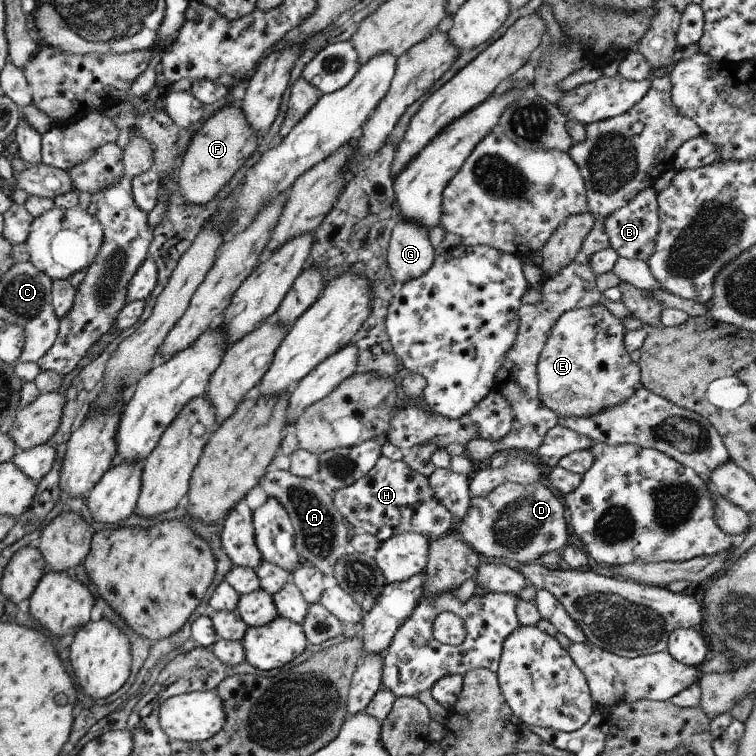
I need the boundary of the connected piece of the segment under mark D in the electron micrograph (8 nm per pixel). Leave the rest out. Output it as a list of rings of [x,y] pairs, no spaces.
[[[501,482],[487,496],[470,497],[469,508],[459,521],[461,540],[485,558],[505,558],[533,563],[541,554],[561,550],[570,538],[562,497],[548,484]]]

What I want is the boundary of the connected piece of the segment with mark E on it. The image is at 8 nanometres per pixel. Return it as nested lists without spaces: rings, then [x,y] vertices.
[[[600,301],[589,308],[571,309],[561,314],[549,329],[537,357],[537,396],[541,404],[558,417],[595,416],[605,408],[621,404],[641,388],[638,364],[631,361],[623,346],[624,331],[621,319],[615,318]]]

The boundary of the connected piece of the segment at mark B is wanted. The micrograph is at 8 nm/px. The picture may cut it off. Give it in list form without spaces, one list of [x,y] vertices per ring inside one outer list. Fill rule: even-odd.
[[[654,186],[643,188],[625,206],[619,208],[603,220],[602,229],[610,247],[619,257],[646,261],[653,254],[655,237],[658,231],[656,192]]]

